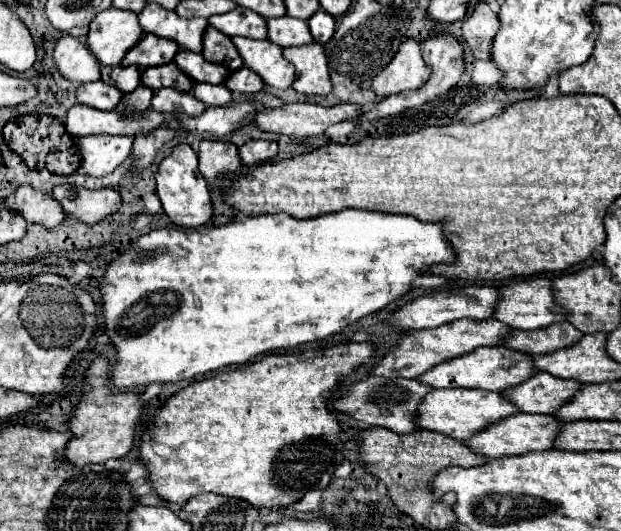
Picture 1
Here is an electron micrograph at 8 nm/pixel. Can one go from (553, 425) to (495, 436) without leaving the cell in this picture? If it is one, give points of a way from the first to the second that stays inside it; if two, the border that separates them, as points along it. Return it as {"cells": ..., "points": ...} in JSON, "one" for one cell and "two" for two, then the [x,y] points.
{"cells":"one","points":[[523,437]]}

